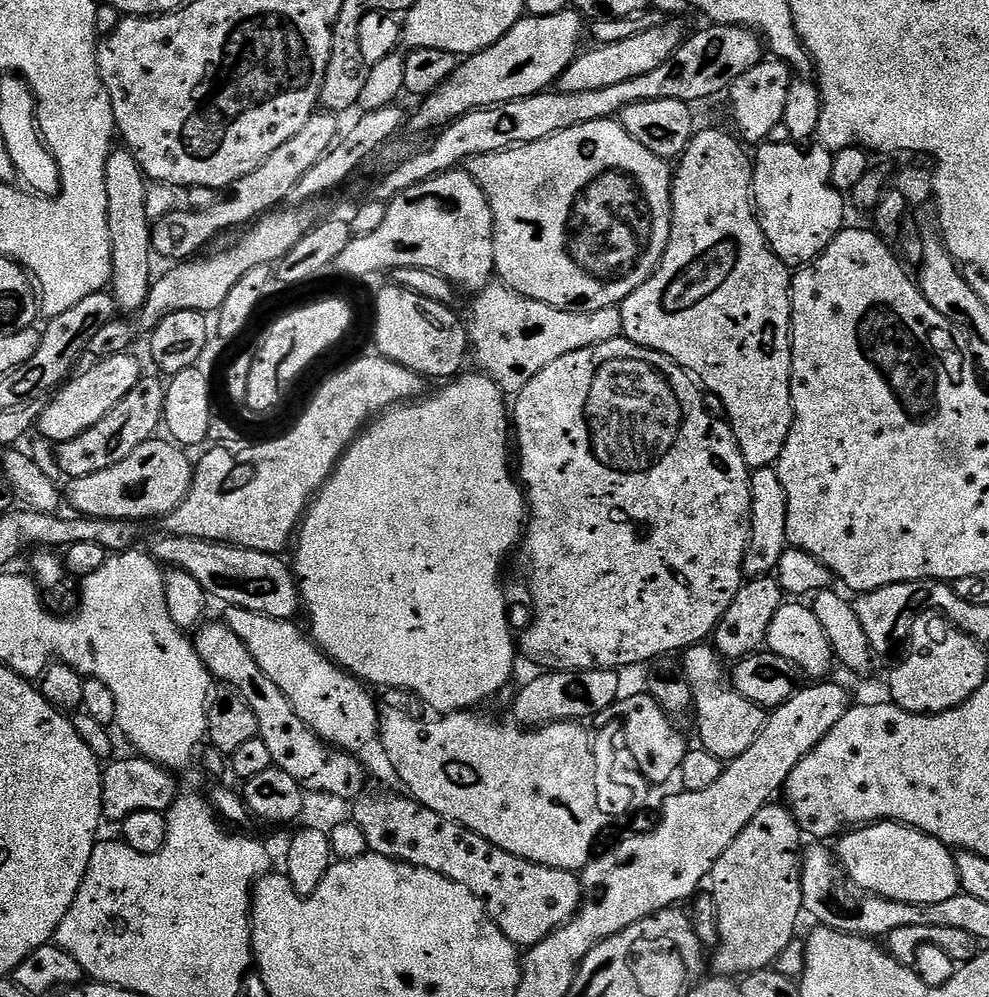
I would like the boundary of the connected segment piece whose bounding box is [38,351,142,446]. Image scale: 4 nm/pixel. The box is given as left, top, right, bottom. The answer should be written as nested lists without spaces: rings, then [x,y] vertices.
[[[126,351],[104,356],[97,364],[90,365],[85,372],[77,371],[57,387],[40,409],[39,435],[58,446],[62,442],[70,442],[70,438],[78,438],[82,430],[90,430],[90,426],[102,422],[102,418],[106,418],[106,414],[110,414],[110,410],[114,410],[114,406],[118,406],[118,402],[122,402],[122,398],[126,398],[126,394],[130,394],[130,390],[134,390],[141,382],[140,360],[132,355],[131,351]]]

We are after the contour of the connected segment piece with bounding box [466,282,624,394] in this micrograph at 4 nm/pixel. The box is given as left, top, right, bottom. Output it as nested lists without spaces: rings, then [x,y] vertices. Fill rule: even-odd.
[[[503,282],[487,284],[473,300],[476,301],[472,304],[472,321],[468,320],[466,324],[471,359],[476,359],[475,367],[491,378],[506,394],[523,390],[526,382],[530,382],[530,378],[534,378],[538,370],[546,370],[550,362],[558,362],[558,358],[563,358],[565,354],[574,354],[574,350],[586,350],[602,342],[619,340],[624,334],[619,307],[593,312],[567,312],[554,306],[546,306],[546,302],[519,296]]]

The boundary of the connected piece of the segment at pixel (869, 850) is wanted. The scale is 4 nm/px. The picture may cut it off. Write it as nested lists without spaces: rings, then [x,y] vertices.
[[[870,824],[841,835],[838,843],[838,859],[844,871],[857,886],[873,896],[922,905],[946,902],[946,898],[954,898],[962,891],[953,849],[907,824]]]

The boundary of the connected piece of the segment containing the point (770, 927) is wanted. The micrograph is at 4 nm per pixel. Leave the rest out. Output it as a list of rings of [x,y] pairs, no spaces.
[[[770,802],[726,846],[722,858],[714,862],[710,873],[710,885],[716,892],[724,892],[718,903],[719,920],[717,922],[720,949],[716,952],[716,968],[721,977],[743,978],[749,972],[761,972],[764,968],[772,968],[776,960],[786,950],[792,940],[797,939],[796,923],[804,912],[804,893],[806,891],[802,879],[802,833],[796,825],[796,818],[783,803]]]

